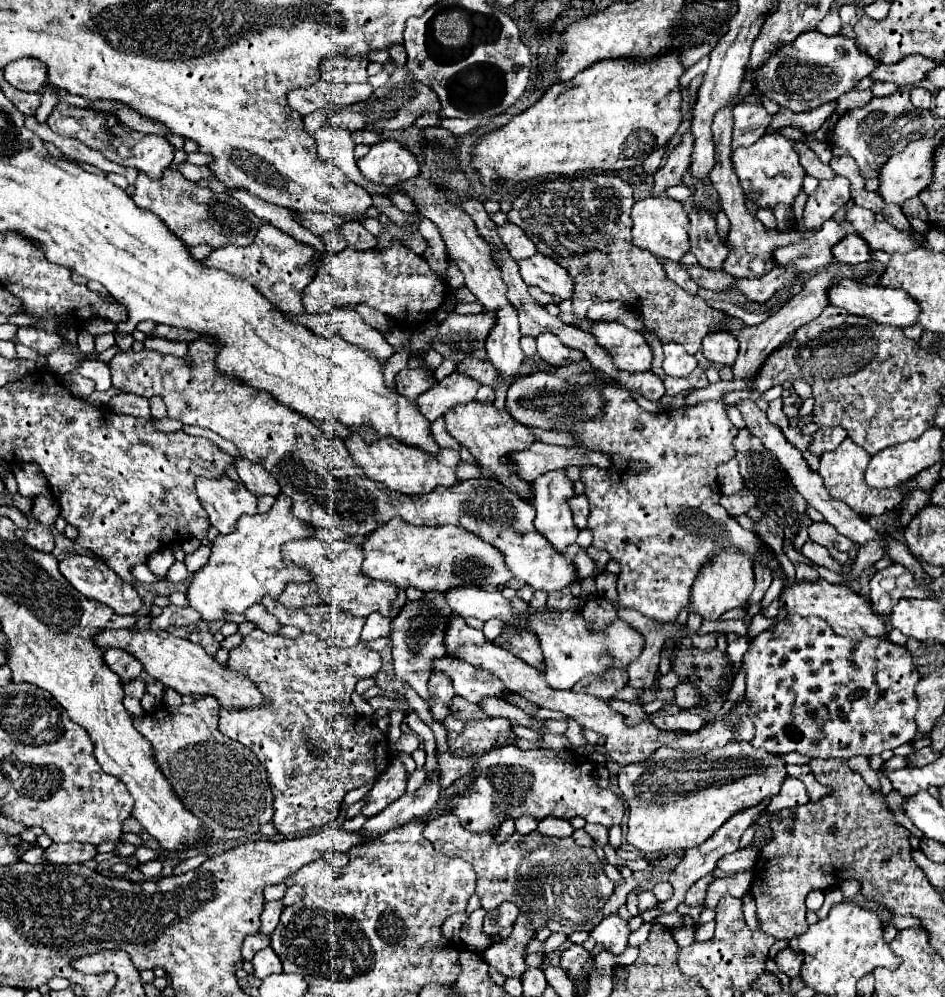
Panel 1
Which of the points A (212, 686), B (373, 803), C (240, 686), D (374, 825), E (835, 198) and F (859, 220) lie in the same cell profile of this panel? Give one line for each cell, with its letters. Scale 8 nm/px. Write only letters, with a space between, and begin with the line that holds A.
A C
B
D
E
F

